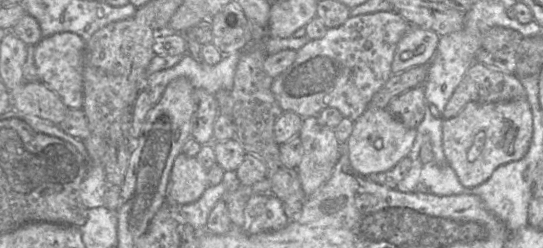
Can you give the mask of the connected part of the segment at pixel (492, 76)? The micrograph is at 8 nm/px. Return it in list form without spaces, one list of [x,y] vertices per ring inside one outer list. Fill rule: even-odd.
[[[475,62],[454,90],[442,117],[455,117],[469,102],[496,103],[522,98],[526,99],[526,91],[518,76]]]

